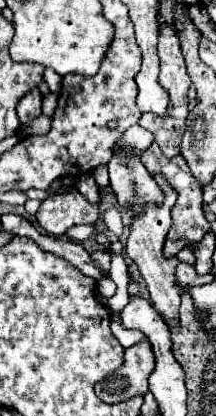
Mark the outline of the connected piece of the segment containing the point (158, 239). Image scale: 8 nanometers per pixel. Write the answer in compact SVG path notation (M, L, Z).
M154 174L152 178L160 186L160 190L164 194L164 200L162 200L162 204L156 204L156 202L146 204L144 210L132 218L130 236L128 236L128 242L126 242L126 254L138 266L138 270L140 270L144 282L146 282L146 288L150 292L150 300L154 302L154 308L166 318L166 322L172 328L178 328L180 326L180 316L178 316L180 288L176 286L176 264L178 264L178 258L174 258L174 256L166 258L164 252L162 252L162 244L164 244L164 238L168 234L168 226L172 224L170 208L174 206L178 194L170 188L170 184L166 182L166 178L162 174Z

